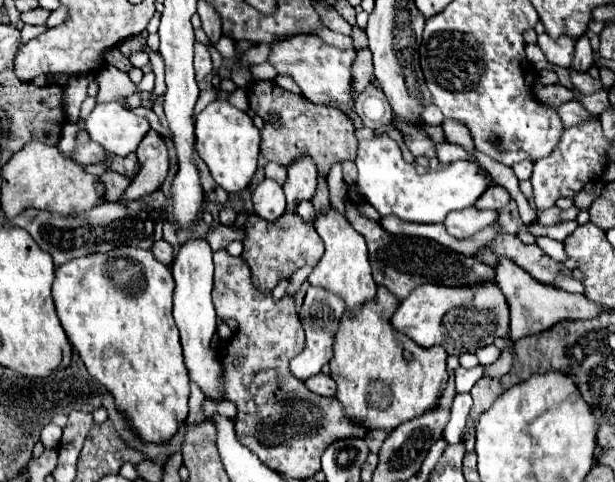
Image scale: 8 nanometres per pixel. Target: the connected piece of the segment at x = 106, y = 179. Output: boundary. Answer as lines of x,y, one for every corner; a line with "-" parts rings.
114,170
104,172
100,178
102,178
104,186
106,186
106,200
110,200
110,202
116,202
124,194
128,184
132,182
128,176
122,176
122,174
114,172

